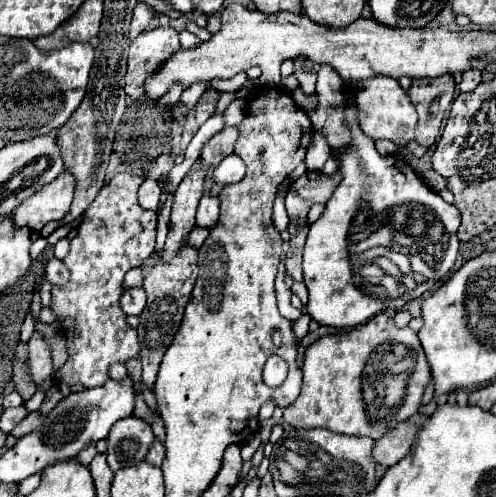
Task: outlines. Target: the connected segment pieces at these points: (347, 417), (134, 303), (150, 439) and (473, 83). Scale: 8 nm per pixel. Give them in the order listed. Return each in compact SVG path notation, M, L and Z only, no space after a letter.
M376 314L364 326L340 334L326 334L304 350L304 382L294 404L284 408L282 420L294 428L324 428L336 434L382 438L396 424L408 420L420 408L420 398L430 380L430 366L414 330L396 328L388 314Z
M128 288L124 292L124 296L120 298L120 306L126 314L134 314L140 316L144 306L146 306L146 294L142 288Z
M128 416L116 422L108 434L108 464L116 472L124 466L142 462L154 444L156 436L150 424L142 418Z
M472 68L472 70L464 72L462 82L460 82L460 90L462 92L468 92L468 90L474 90L478 84L480 84L480 70L478 68Z

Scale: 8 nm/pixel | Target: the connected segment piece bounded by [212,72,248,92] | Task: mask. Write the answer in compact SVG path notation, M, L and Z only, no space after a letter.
M244 72L236 74L234 78L230 78L226 82L212 82L212 86L220 92L238 92L238 90L246 88L246 84L248 84L248 76Z

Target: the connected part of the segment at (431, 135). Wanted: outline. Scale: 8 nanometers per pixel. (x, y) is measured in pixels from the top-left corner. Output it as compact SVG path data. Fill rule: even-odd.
M448 74L436 78L436 80L430 80L430 78L414 80L408 94L418 112L416 142L420 146L434 144L442 118L444 118L445 112L450 110L451 102L454 99L454 92L450 92L452 85L454 85L454 80ZM446 82L450 82L450 86Z

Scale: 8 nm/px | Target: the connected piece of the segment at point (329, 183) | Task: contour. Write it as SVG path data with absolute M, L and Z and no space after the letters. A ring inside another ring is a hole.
M306 172L300 180L294 180L288 194L286 194L286 210L290 214L290 254L286 256L286 272L296 280L302 282L302 248L308 236L306 214L312 204L328 202L334 194L336 186L340 184L340 172L332 176L324 176L322 172Z

